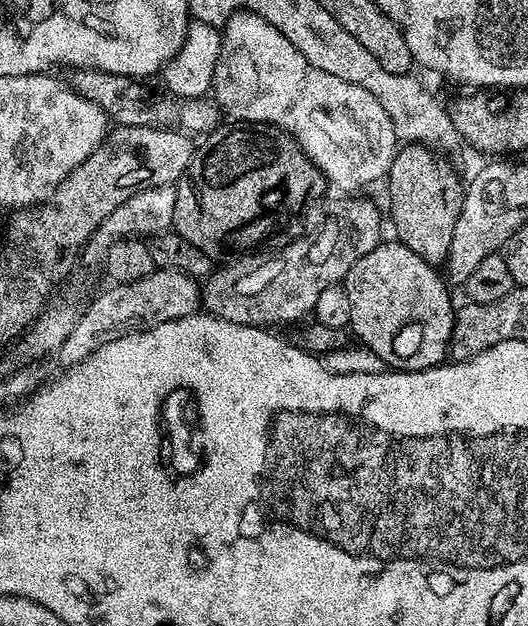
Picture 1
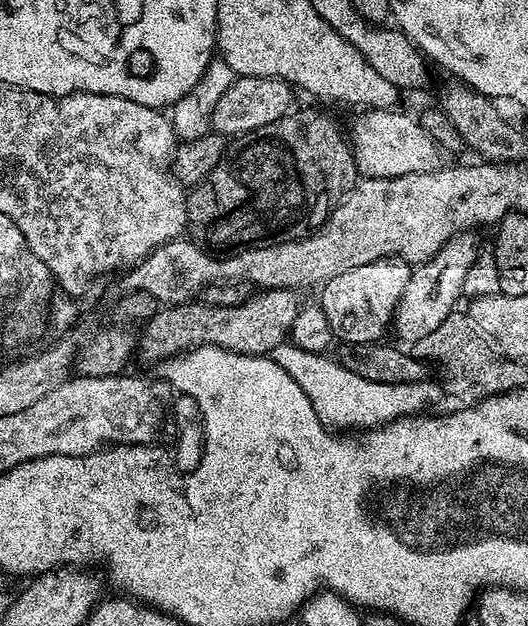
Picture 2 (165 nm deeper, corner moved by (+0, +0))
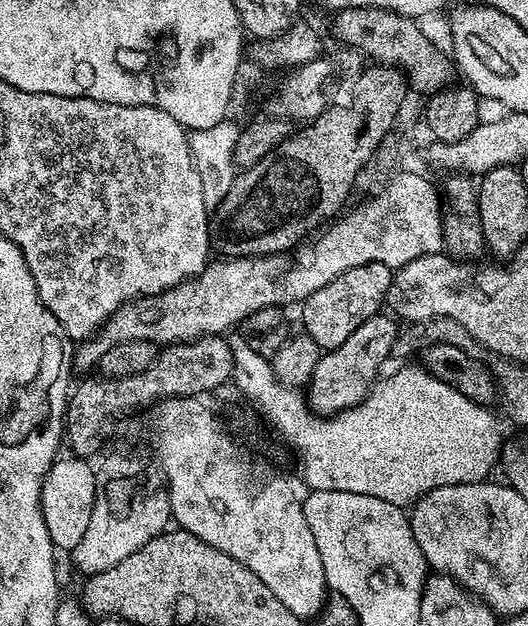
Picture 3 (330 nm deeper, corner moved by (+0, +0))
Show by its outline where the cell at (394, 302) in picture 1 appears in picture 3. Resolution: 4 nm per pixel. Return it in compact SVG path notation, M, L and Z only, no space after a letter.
M370 262L366 266L354 266L354 270L346 270L346 274L338 274L334 282L326 282L322 290L310 294L303 301L303 331L321 350L337 348L372 316L377 315L385 307L388 291L392 285L393 269L382 262Z

